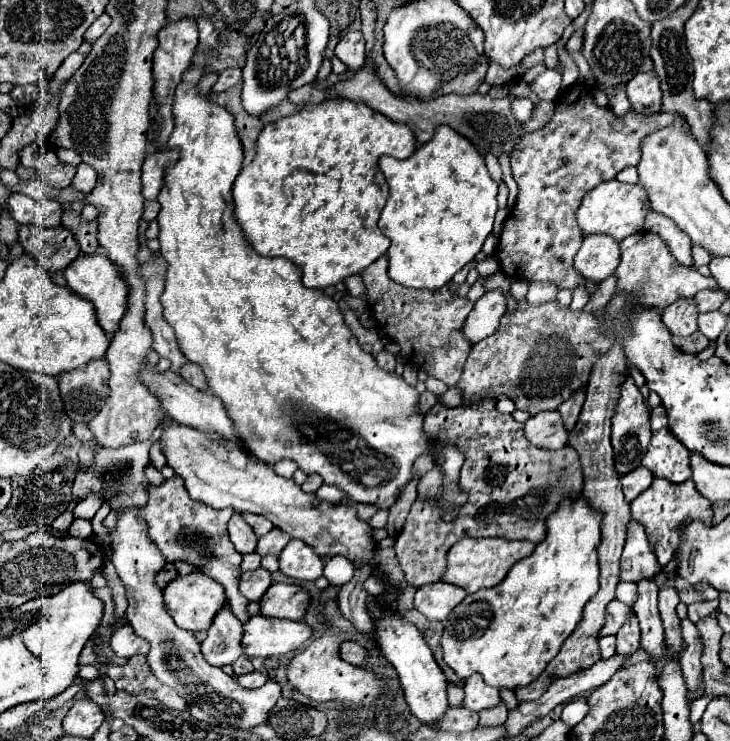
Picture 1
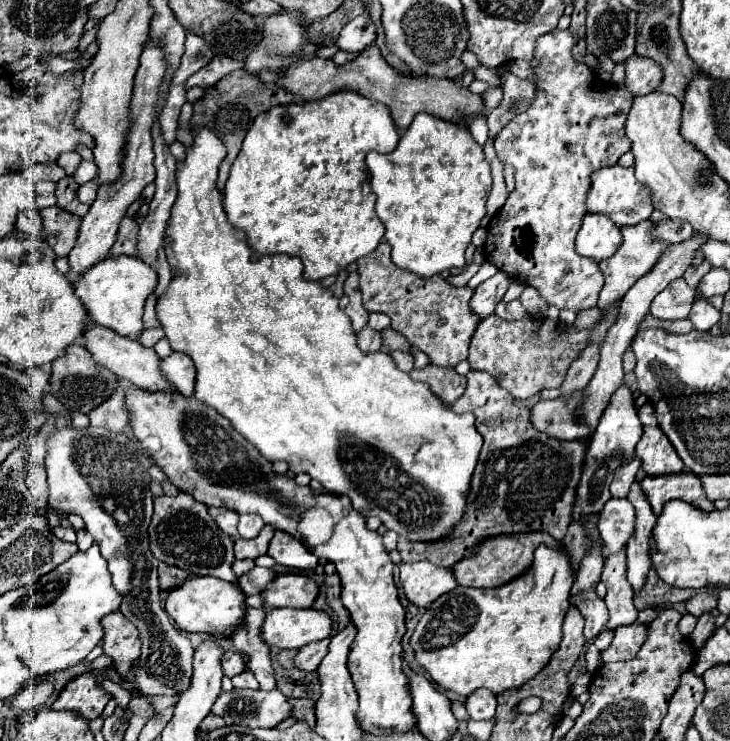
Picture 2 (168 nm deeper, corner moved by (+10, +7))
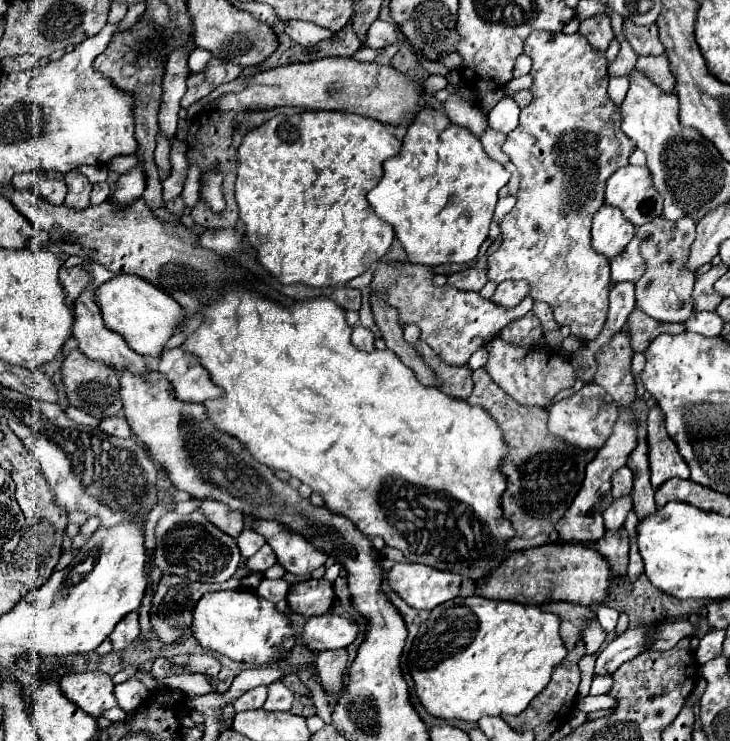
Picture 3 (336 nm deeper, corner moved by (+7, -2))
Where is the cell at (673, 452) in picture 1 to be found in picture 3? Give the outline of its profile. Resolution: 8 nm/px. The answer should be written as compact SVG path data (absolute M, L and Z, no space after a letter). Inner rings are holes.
M659 406L649 410L647 416L647 444L649 444L649 468L651 484L657 488L669 478L689 478L689 466L681 458L675 442L665 432L665 416Z

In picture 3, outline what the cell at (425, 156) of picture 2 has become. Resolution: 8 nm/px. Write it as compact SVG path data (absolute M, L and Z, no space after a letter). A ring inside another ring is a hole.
M423 108L409 126L401 152L383 162L383 178L367 194L367 200L375 214L393 226L395 236L405 248L411 264L425 264L431 268L453 262L469 264L477 256L479 246L487 240L497 192L507 184L507 180L509 172L485 154L479 138L473 138L463 126L449 122L443 110Z

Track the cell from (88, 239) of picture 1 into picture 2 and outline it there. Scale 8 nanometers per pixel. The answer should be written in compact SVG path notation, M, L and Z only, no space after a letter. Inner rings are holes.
M66 175L62 181L58 181L58 185L56 185L58 207L62 207L74 215L84 217L88 213L90 205L82 205L82 201L78 201L76 193L78 193L78 183L70 175Z

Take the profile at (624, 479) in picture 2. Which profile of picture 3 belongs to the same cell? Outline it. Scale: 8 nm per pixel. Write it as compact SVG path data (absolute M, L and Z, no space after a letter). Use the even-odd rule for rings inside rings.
M629 468L617 470L613 476L613 498L619 500L623 496L629 496L633 490L633 472Z

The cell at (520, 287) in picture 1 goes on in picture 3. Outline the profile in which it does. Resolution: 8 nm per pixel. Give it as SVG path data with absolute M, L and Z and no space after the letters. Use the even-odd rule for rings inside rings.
M381 260L375 268L375 272L373 272L371 292L383 294L385 302L399 312L399 326L415 324L421 330L421 340L427 342L437 352L437 356L443 362L447 362L449 366L465 366L473 352L477 352L485 342L489 342L489 338L495 338L503 326L525 316L533 306L533 298L525 296L515 308L505 310L501 306L495 306L491 300L481 298L477 292L463 292L463 290L457 290L449 284L439 288L439 286L433 284L433 278L435 278L435 272L429 266L413 266L413 264L407 264L407 262L389 262L387 264L387 262Z

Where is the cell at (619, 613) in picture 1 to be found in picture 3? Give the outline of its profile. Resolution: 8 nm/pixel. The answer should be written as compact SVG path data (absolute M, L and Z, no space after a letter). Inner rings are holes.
M553 602L545 610L555 612L561 618L561 640L567 650L575 648L583 640L587 654L593 654L601 648L607 638L607 632L601 628L597 614L589 606L577 606L571 602Z

